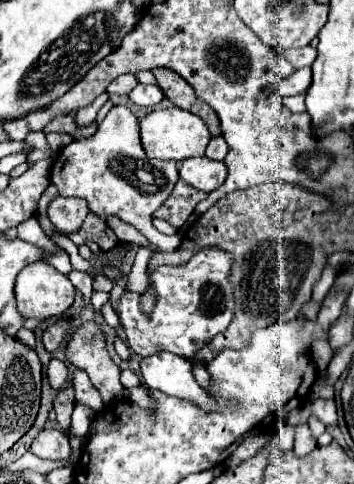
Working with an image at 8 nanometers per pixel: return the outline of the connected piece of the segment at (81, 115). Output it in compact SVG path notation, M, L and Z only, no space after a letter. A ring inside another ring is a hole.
M104 92L104 94L100 94L90 106L86 106L84 110L78 110L76 112L76 126L78 128L86 128L86 126L90 126L94 120L96 120L96 114L98 114L98 110L102 108L102 104L108 100L108 94Z

